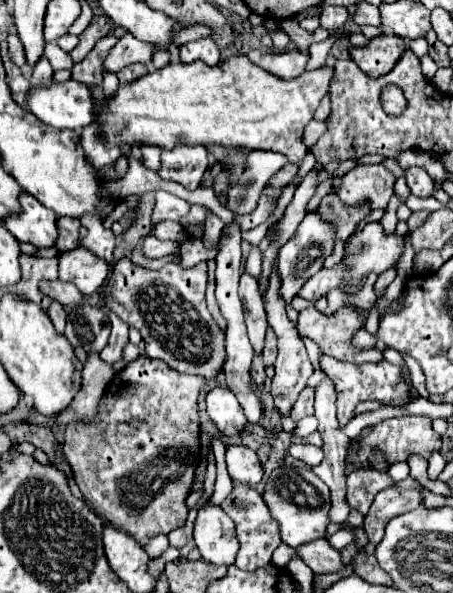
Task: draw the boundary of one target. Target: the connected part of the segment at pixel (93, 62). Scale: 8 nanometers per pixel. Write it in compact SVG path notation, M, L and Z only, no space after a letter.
M104 36L96 42L96 46L86 54L84 62L74 64L72 68L72 78L86 84L86 86L98 86L102 84L102 64L106 60L106 54L110 48L116 44L114 36Z

